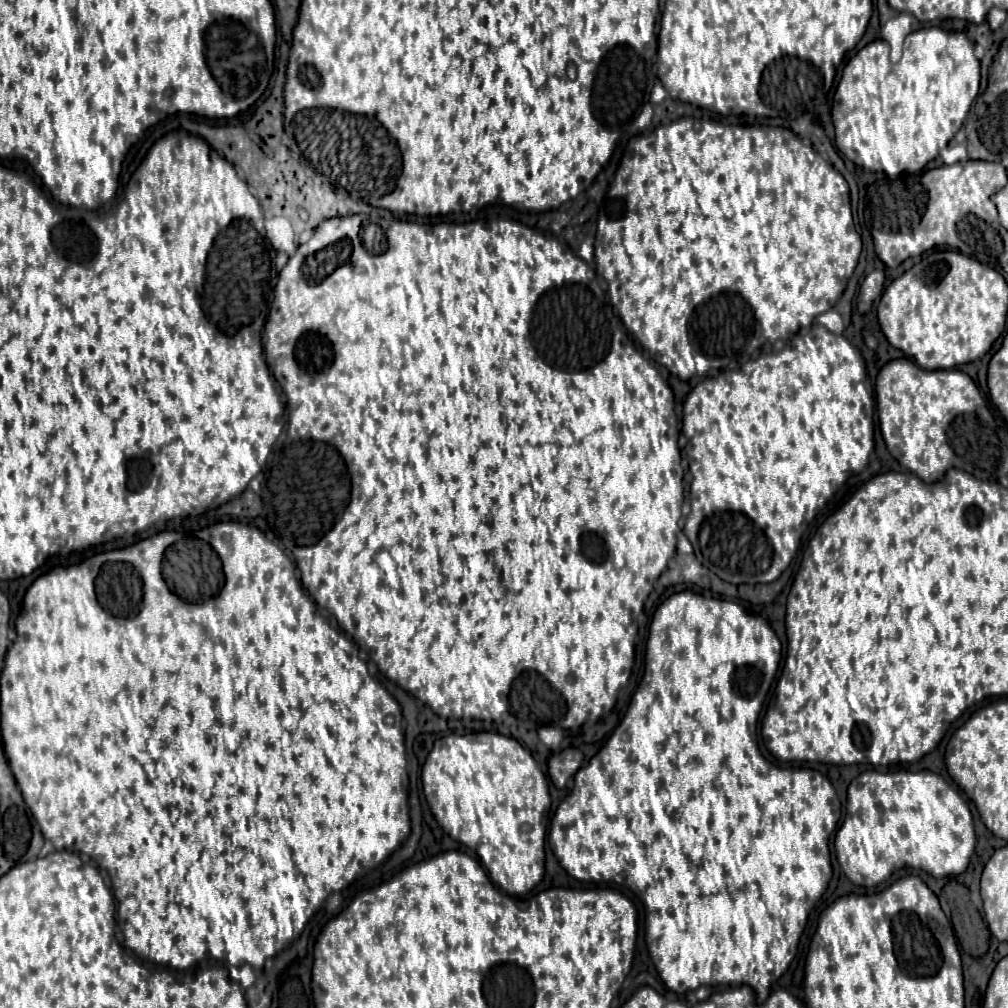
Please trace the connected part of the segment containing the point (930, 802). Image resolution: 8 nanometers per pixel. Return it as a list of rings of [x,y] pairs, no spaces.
[[[869,770],[855,778],[847,790],[847,816],[835,836],[835,854],[845,876],[863,888],[887,882],[901,868],[919,868],[933,878],[959,876],[967,870],[975,852],[975,828],[967,802],[939,774],[921,772],[875,772]]]

